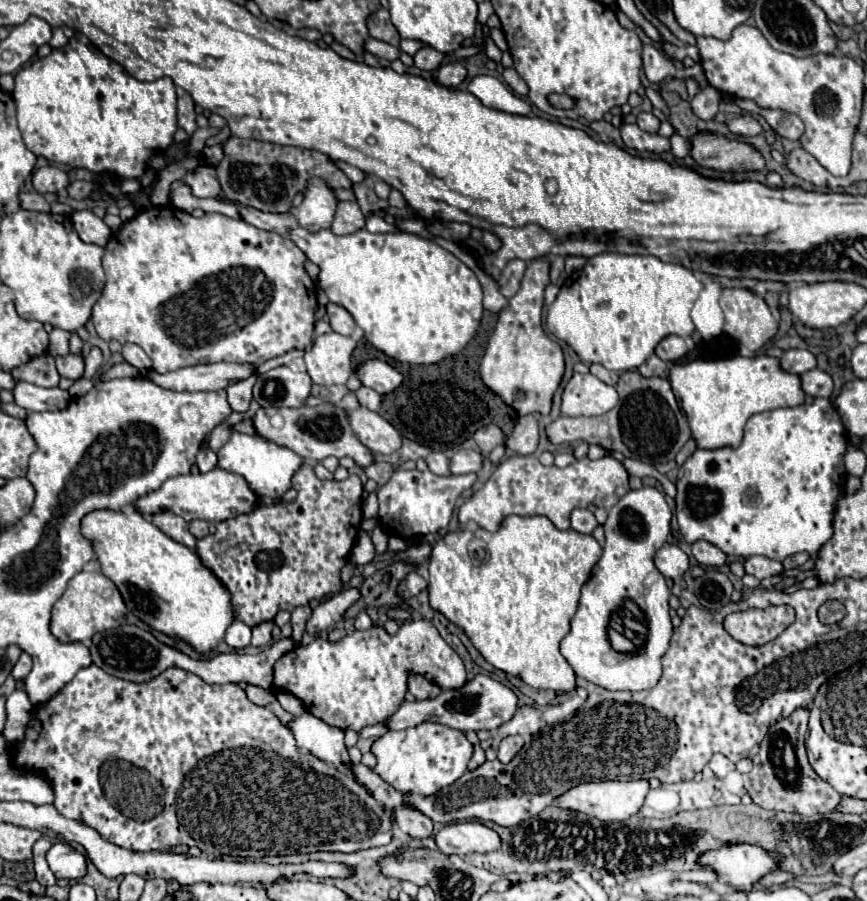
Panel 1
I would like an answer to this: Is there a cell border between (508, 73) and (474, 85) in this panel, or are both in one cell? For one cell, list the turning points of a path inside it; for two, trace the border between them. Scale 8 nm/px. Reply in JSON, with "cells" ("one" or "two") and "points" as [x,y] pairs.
{"cells":"two","points":[[501,77],[502,81],[516,95],[527,98]]}

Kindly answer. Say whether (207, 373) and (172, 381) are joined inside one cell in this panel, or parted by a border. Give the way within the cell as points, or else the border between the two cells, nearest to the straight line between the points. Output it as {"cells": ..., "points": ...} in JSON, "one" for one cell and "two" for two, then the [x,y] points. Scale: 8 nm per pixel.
{"cells":"one","points":[[198,379]]}

